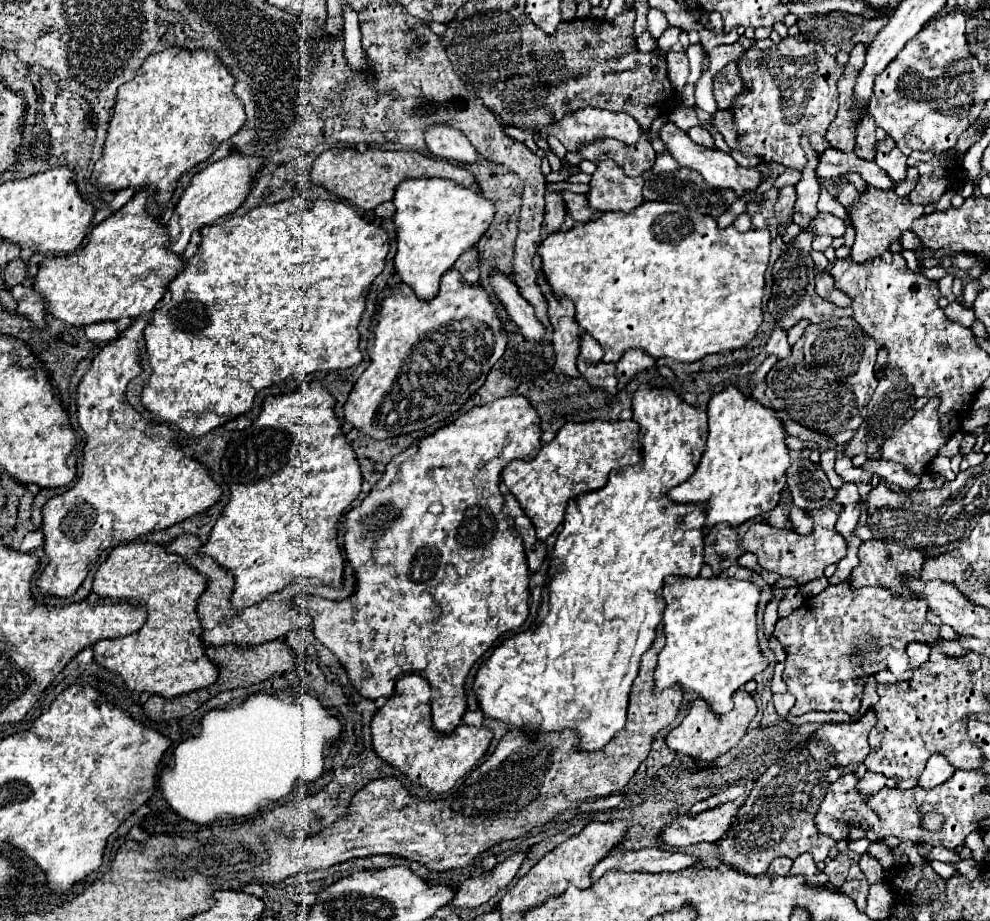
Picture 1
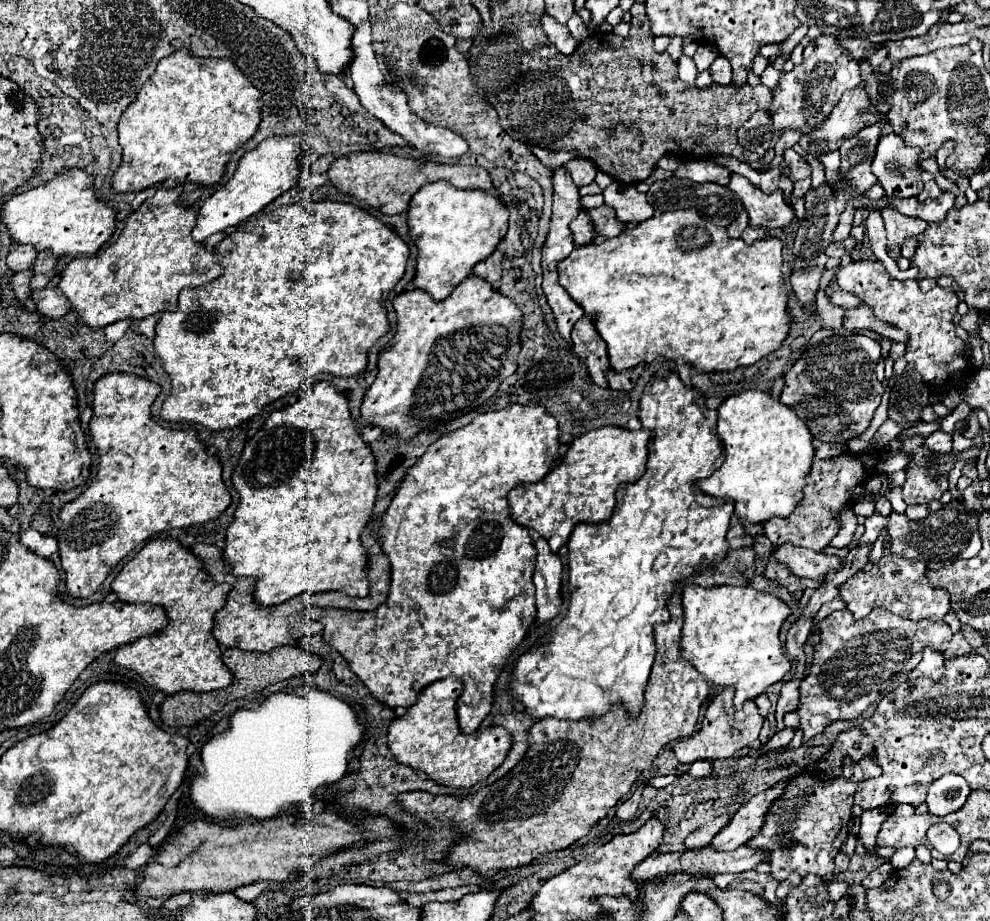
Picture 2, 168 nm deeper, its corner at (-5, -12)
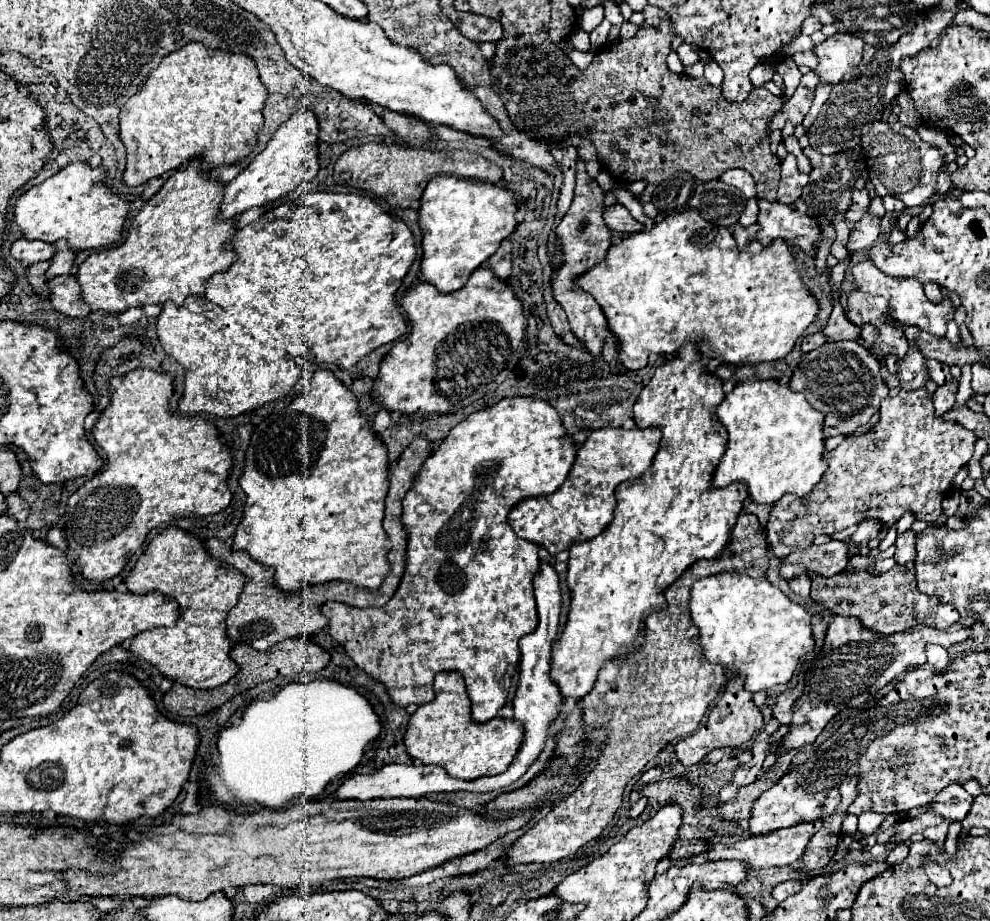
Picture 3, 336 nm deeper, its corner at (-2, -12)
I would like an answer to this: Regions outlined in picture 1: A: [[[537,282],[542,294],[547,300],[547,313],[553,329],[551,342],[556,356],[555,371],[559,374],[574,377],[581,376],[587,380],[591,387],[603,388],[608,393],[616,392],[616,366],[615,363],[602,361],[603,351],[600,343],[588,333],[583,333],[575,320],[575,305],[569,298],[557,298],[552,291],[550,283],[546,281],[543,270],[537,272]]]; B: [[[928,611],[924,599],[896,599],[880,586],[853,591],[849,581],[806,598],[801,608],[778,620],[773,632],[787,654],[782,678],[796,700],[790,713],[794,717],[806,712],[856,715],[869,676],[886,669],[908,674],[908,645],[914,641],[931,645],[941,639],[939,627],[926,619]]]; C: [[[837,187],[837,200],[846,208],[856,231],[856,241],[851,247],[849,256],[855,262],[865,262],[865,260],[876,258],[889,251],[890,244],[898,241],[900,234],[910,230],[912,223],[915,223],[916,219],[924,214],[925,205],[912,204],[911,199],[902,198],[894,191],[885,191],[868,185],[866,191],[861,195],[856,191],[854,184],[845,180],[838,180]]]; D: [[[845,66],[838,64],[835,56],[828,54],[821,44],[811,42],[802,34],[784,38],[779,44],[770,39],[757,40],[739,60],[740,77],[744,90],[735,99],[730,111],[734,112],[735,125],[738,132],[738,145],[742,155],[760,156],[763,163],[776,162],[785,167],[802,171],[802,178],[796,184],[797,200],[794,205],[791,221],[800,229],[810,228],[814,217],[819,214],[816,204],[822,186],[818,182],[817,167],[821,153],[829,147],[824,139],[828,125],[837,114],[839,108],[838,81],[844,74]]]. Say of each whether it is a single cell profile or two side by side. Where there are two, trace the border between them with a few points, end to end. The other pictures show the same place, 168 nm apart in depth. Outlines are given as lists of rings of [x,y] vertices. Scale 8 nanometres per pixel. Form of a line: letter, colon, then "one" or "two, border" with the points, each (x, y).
A: two, border (582, 332), (579, 335), (579, 352), (576, 358), (576, 367), (580, 375)
B: one
C: one
D: two, border (820, 153), (810, 144), (804, 133), (800, 137), (806, 160), (802, 170)

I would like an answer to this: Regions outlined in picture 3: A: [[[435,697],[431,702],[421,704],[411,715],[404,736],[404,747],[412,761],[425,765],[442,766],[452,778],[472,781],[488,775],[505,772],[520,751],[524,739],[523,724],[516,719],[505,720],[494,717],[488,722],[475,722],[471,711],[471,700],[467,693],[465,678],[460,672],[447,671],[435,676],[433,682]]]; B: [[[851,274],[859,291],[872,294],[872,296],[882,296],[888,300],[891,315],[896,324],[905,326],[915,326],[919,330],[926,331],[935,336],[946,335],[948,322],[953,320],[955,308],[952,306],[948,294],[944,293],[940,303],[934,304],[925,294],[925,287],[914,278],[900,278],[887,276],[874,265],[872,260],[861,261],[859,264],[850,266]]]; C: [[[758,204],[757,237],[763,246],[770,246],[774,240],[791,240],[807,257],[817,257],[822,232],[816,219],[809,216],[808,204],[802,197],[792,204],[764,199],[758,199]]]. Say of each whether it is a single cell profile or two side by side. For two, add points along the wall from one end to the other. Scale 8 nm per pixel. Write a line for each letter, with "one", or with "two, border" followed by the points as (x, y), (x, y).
A: one
B: one
C: one

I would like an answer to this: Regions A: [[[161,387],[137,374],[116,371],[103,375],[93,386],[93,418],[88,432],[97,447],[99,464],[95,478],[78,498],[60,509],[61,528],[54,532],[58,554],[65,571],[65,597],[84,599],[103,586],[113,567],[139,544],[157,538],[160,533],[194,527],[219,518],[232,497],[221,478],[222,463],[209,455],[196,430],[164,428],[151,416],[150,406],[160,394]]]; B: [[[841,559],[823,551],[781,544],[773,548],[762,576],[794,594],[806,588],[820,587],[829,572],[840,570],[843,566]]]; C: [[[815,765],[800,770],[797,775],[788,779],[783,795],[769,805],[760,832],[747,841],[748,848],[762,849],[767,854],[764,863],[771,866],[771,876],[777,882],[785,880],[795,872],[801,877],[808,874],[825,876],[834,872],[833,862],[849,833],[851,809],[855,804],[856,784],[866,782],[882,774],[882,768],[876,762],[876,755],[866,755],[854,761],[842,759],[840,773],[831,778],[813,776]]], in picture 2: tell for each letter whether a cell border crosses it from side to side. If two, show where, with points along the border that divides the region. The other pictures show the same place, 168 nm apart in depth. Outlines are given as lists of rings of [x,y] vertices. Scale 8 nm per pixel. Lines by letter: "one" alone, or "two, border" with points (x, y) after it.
A: one
B: two, border (770, 559), (784, 564), (793, 576), (810, 578), (819, 583)
C: one

